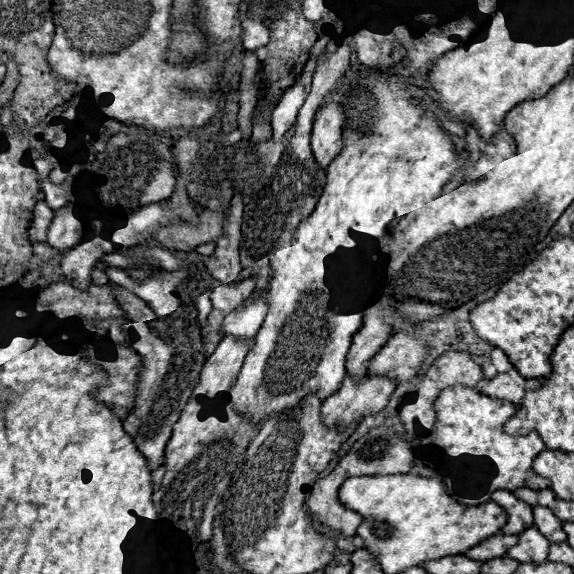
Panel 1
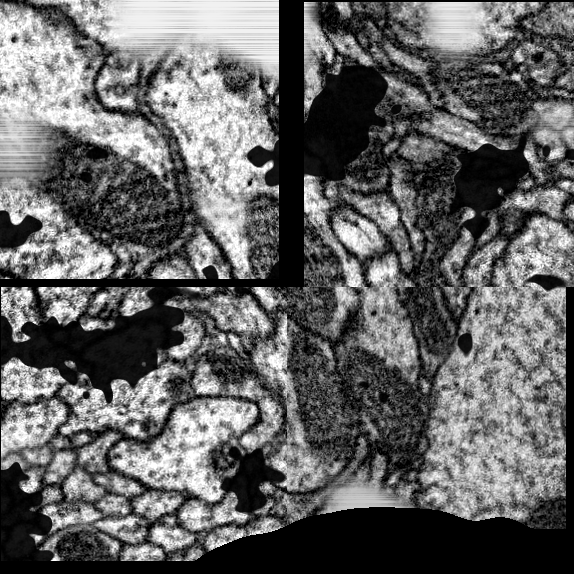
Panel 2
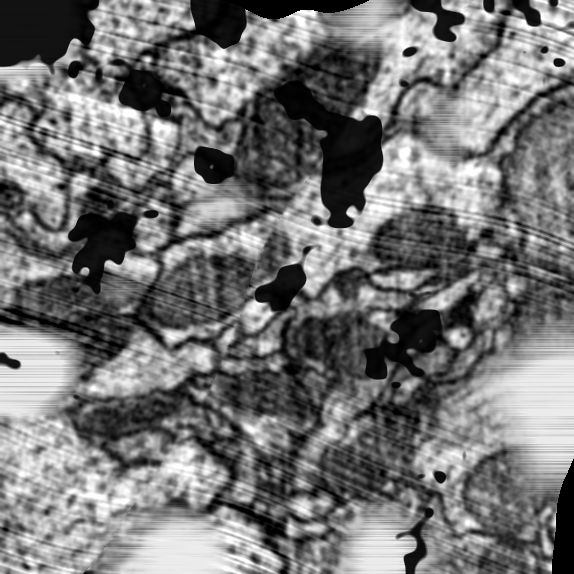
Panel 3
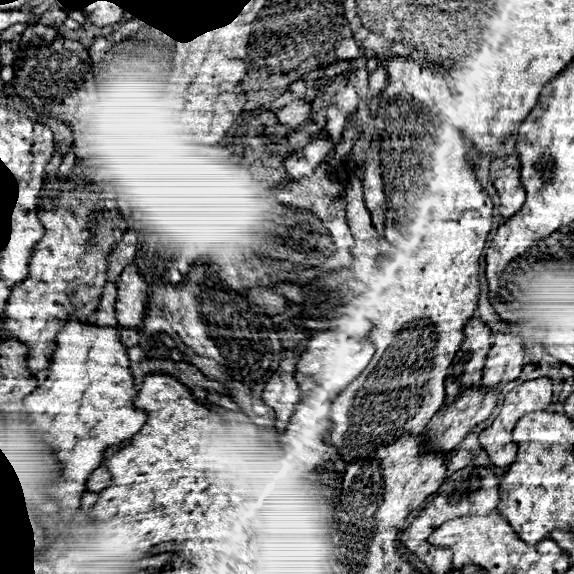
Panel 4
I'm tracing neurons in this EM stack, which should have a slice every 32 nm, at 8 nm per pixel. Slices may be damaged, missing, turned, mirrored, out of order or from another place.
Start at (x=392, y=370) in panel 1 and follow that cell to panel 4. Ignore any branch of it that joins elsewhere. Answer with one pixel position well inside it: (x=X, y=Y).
(x=502, y=363)

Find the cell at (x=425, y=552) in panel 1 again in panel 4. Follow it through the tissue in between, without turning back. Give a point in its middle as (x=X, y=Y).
(x=492, y=568)

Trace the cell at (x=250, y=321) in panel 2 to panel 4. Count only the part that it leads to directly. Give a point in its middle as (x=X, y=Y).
(x=451, y=427)

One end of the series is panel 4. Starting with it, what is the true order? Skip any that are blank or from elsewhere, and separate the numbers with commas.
4, 3, 2, 1

